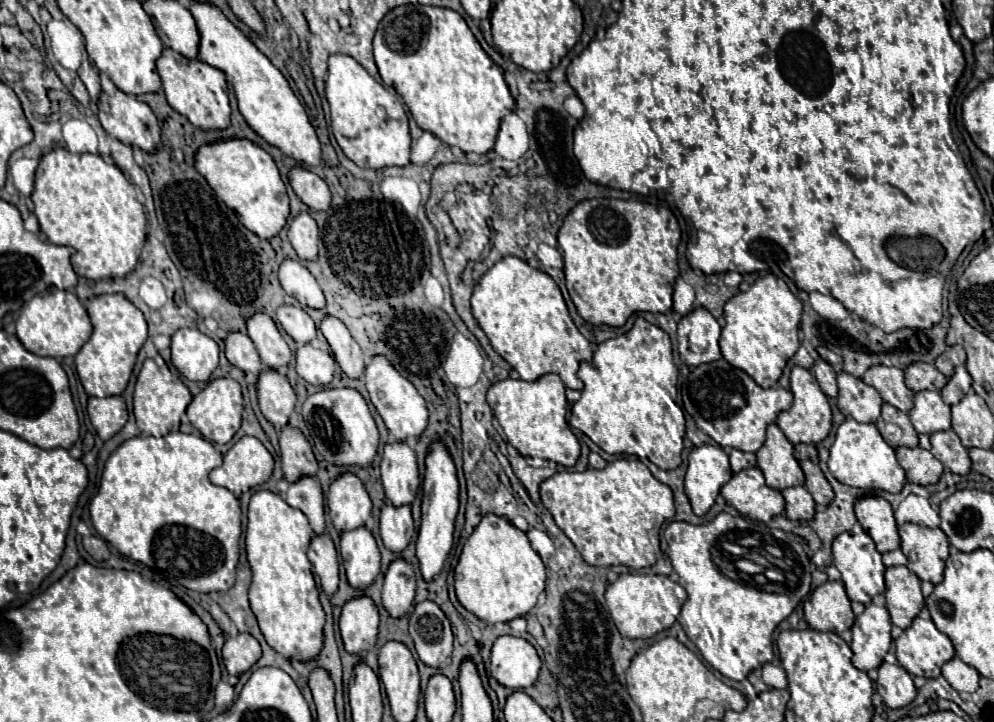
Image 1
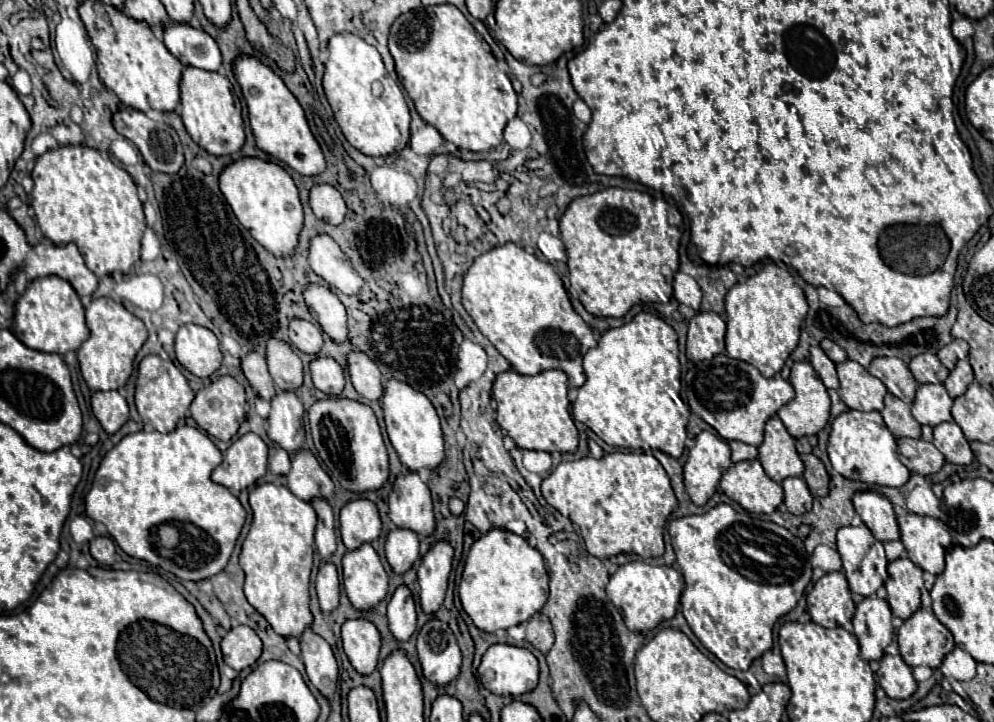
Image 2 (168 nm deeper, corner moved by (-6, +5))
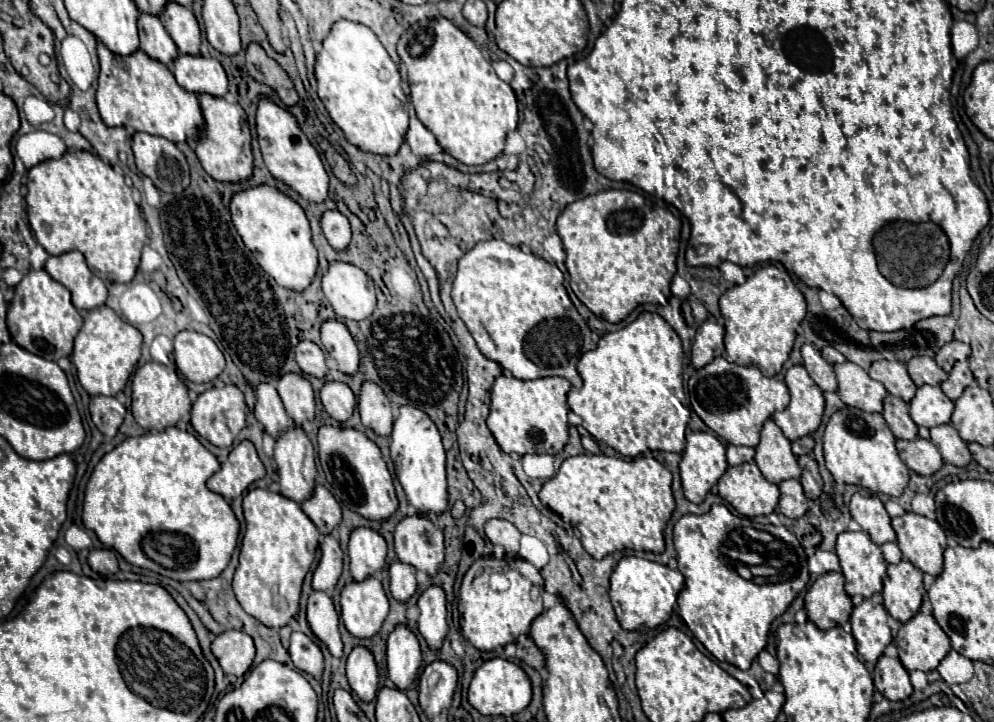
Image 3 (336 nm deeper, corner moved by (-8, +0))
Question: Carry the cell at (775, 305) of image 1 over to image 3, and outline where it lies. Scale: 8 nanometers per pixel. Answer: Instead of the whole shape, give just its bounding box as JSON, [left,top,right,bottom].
[720,264,806,376]

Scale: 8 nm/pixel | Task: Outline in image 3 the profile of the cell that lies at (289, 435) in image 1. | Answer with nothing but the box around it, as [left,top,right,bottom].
[300,486,342,536]

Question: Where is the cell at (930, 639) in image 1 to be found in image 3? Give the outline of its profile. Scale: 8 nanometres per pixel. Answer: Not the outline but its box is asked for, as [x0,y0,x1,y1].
[894,614,950,672]

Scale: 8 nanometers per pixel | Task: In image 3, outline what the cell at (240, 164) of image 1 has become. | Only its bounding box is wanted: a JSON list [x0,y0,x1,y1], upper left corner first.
[230,186,318,292]

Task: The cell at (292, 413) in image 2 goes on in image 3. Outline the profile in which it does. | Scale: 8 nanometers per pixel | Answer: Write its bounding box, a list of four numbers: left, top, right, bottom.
[274,426,318,504]

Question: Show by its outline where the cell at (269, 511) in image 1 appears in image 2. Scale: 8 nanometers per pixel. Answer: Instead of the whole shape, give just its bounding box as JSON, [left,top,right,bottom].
[240,483,316,639]

